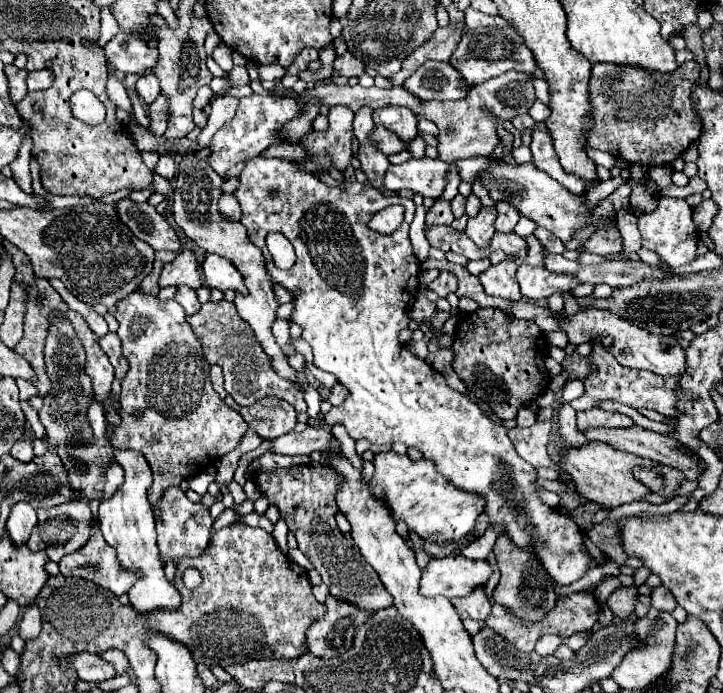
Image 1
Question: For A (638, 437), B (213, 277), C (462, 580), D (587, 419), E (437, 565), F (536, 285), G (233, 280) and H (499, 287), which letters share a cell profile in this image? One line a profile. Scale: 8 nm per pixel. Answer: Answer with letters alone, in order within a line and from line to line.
A
B G
C E
D
F
H

